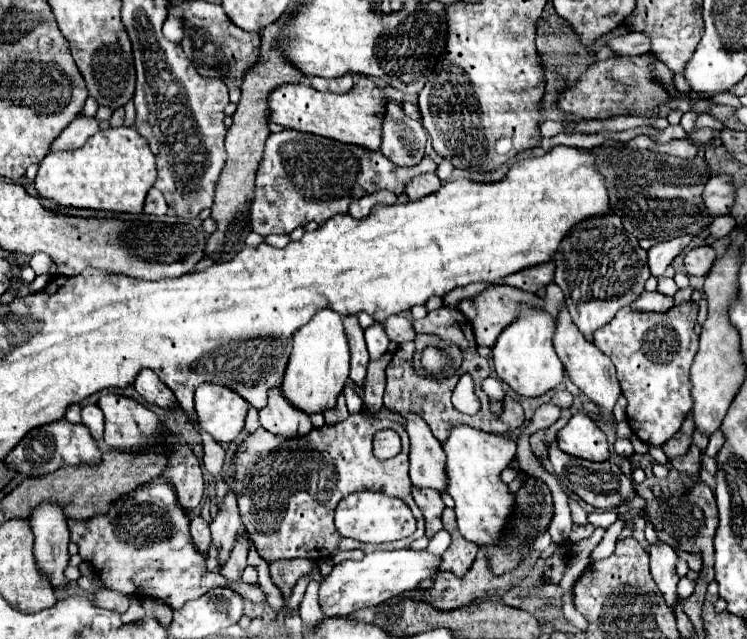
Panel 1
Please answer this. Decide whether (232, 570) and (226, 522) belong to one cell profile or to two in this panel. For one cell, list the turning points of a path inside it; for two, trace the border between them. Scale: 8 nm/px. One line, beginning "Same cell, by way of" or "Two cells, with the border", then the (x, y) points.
Two cells, with the border (219, 570), (222, 569), (222, 566), (228, 561), (228, 558), (230, 558), (231, 549), (234, 549), (236, 540)

